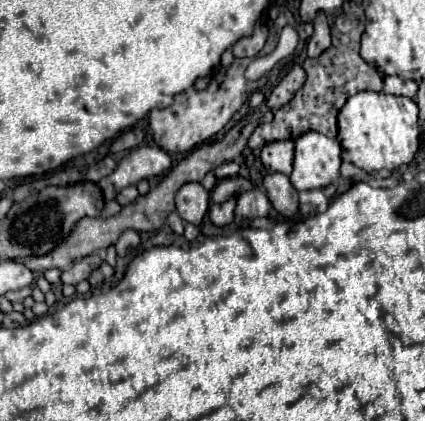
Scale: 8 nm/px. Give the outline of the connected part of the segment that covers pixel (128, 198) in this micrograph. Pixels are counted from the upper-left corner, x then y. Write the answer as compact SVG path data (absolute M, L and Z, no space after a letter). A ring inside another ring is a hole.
M126 186L124 190L120 190L120 192L118 192L116 202L118 202L120 206L126 206L126 204L132 204L132 202L136 200L136 196L138 196L136 186Z

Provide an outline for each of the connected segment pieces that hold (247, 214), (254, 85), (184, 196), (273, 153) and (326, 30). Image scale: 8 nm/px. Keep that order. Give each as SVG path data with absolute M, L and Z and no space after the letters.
M248 190L236 198L236 216L240 218L262 218L270 210L270 200L268 196L260 190Z
M234 58L234 62L226 70L218 70L206 90L194 90L188 88L174 96L174 102L168 108L154 108L150 112L150 130L154 142L166 150L166 152L190 152L192 148L206 142L210 136L218 134L232 116L240 110L240 106L250 98L252 92L256 92L268 76L264 76L258 82L250 82L244 78L248 58Z
M198 182L184 184L176 194L176 210L182 220L200 226L204 214L208 212L208 192Z
M292 140L270 142L268 146L262 148L262 154L260 154L260 160L268 172L280 172L286 176L292 172L292 158L294 158Z
M318 12L318 16L314 18L314 34L308 40L308 56L310 58L318 58L326 48L330 46L330 24L328 24L328 16L324 12Z

